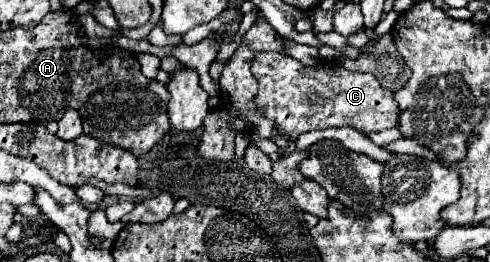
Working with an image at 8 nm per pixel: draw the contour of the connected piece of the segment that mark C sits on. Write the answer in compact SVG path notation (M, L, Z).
M259 52L259 56L251 62L251 72L259 82L259 94L255 96L257 108L263 108L265 116L277 122L277 130L293 140L303 132L325 130L331 126L351 126L359 132L379 132L399 124L401 110L393 92L383 88L375 76L349 72L337 62L319 62L309 68L291 56Z

